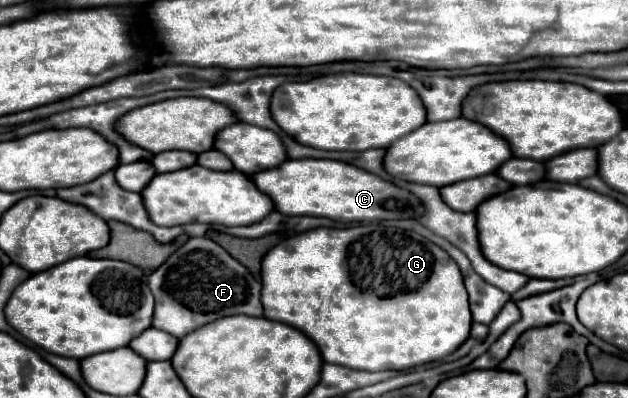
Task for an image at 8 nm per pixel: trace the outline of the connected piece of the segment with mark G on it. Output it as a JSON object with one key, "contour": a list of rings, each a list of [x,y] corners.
{"contour":[[[362,224],[352,228],[316,228],[280,242],[262,260],[262,304],[264,304],[264,318],[298,328],[318,346],[324,362],[350,366],[352,370],[408,370],[420,364],[440,360],[458,350],[468,340],[472,326],[470,306],[466,302],[466,288],[462,286],[462,274],[458,270],[458,264],[442,248],[438,248],[424,236],[384,224]]]}

